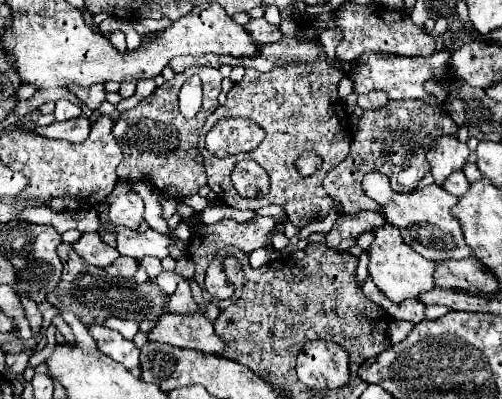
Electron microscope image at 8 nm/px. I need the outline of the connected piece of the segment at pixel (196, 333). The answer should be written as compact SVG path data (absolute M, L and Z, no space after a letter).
M165 313L157 327L149 333L149 341L169 343L179 349L193 349L201 353L225 353L225 341L215 335L213 323L207 321L201 313L195 315L171 315Z

